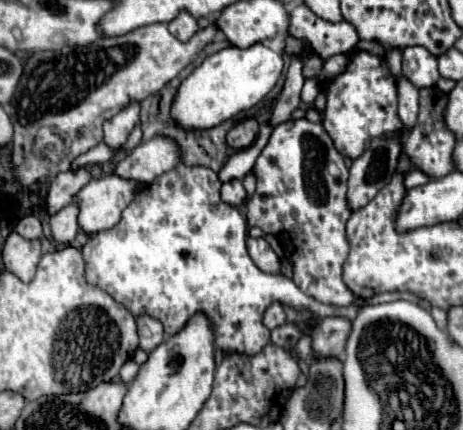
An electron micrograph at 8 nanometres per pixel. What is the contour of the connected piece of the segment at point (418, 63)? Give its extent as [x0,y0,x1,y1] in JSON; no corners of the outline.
[402,45,440,89]

